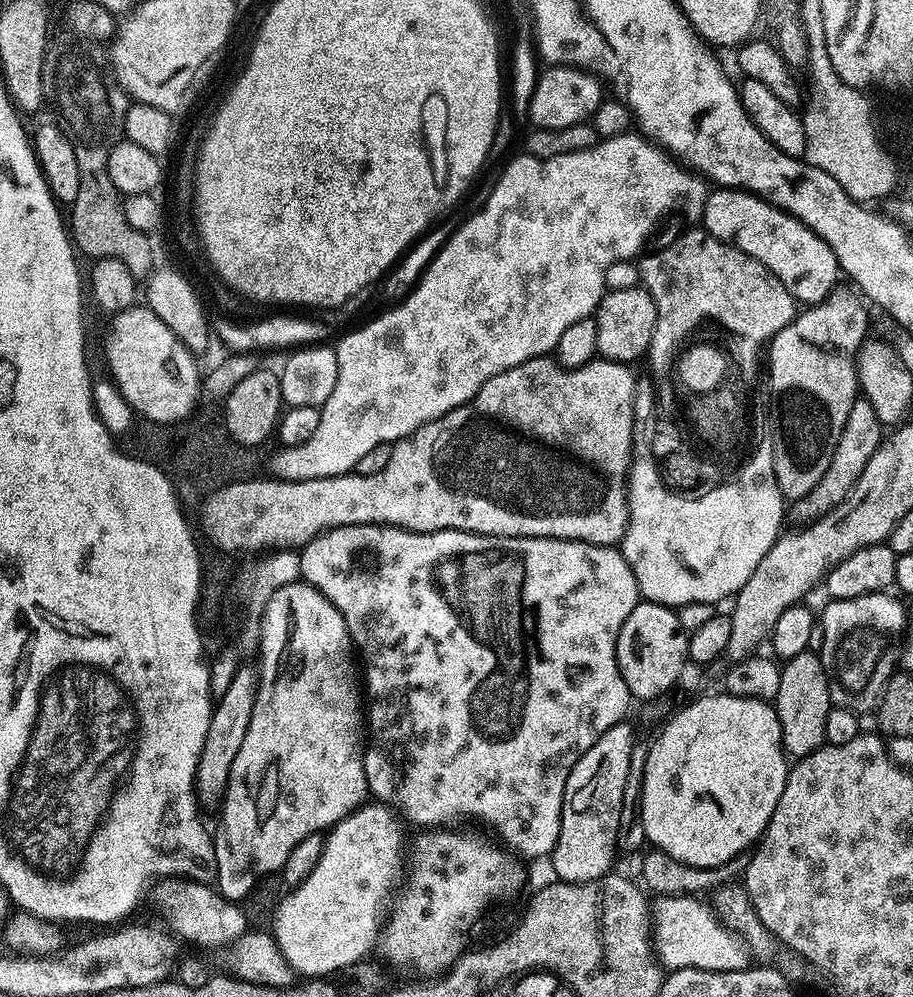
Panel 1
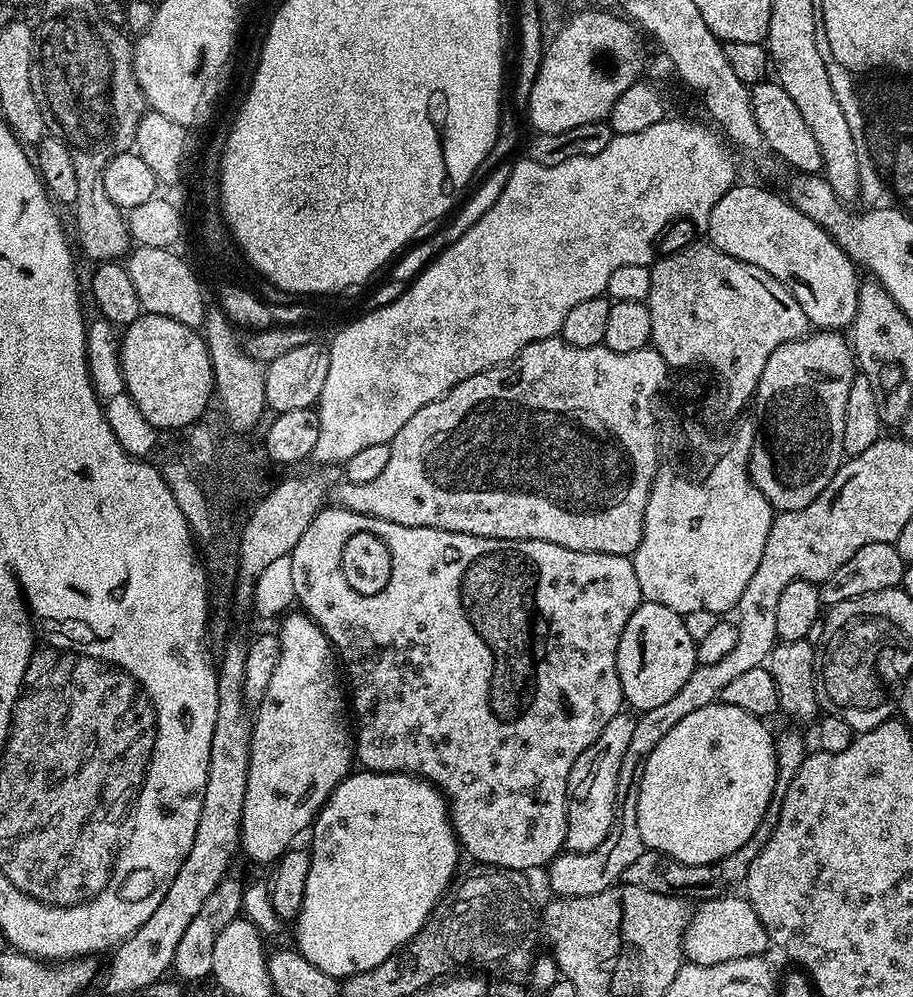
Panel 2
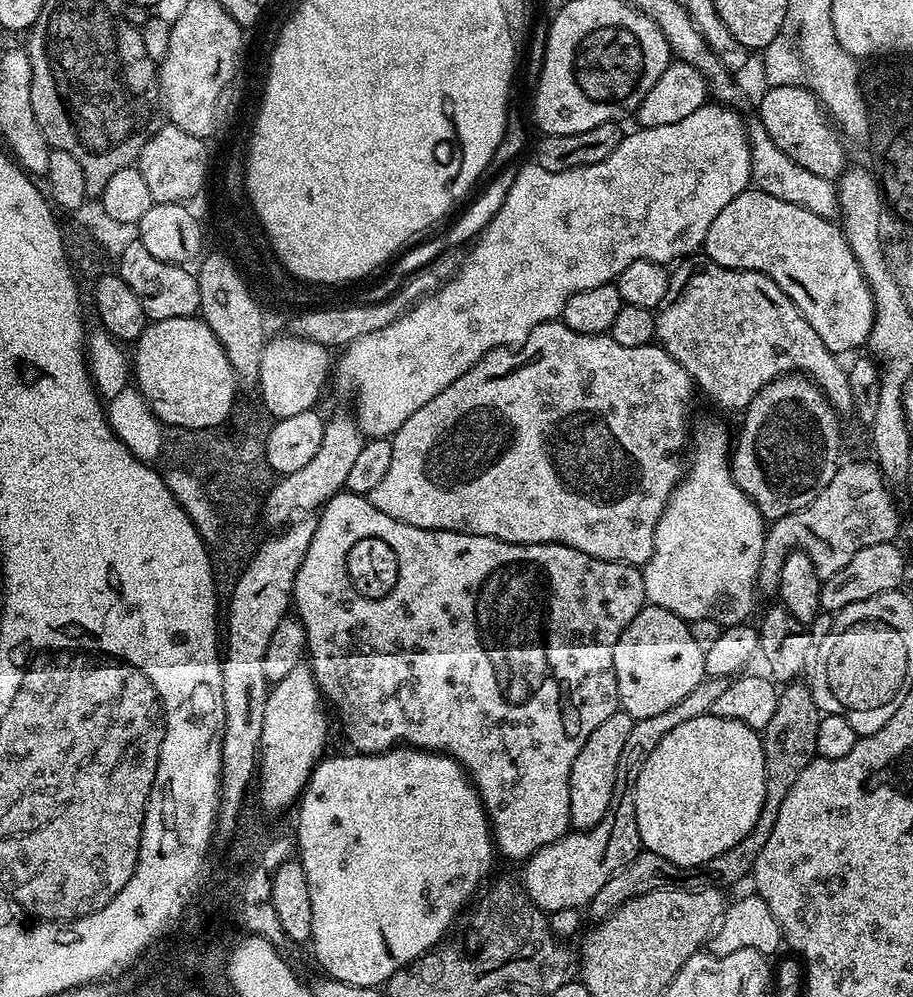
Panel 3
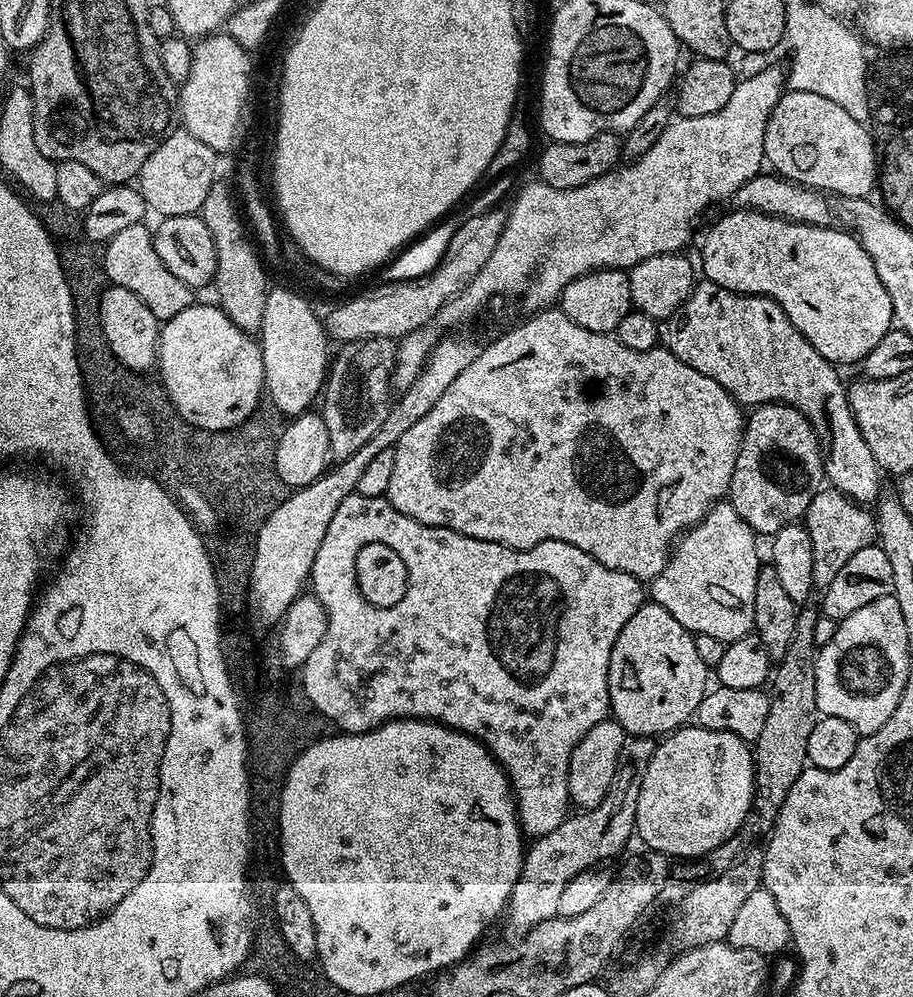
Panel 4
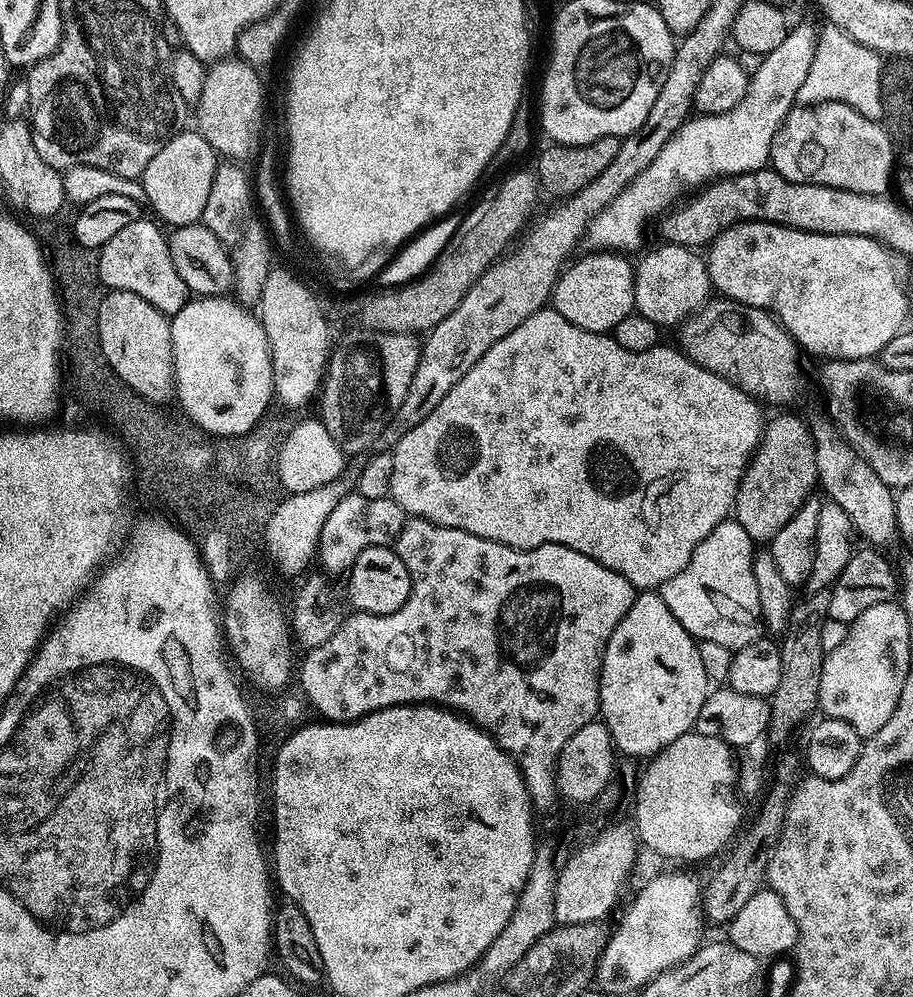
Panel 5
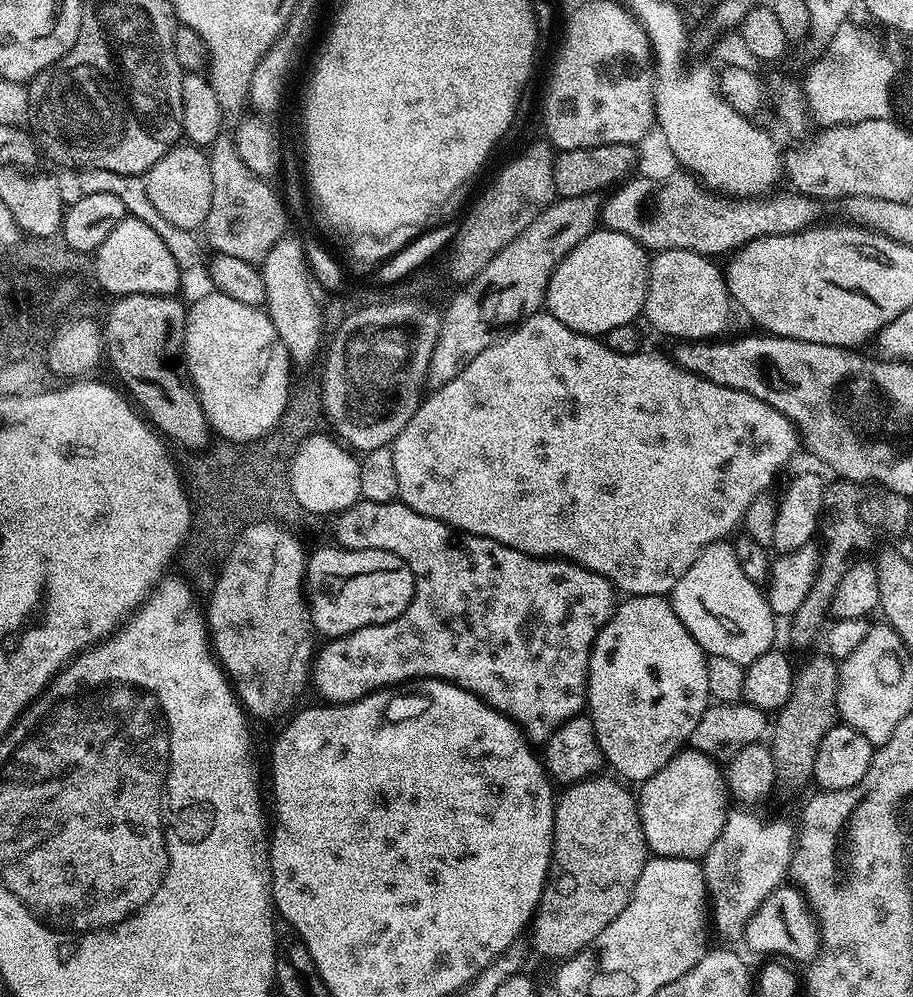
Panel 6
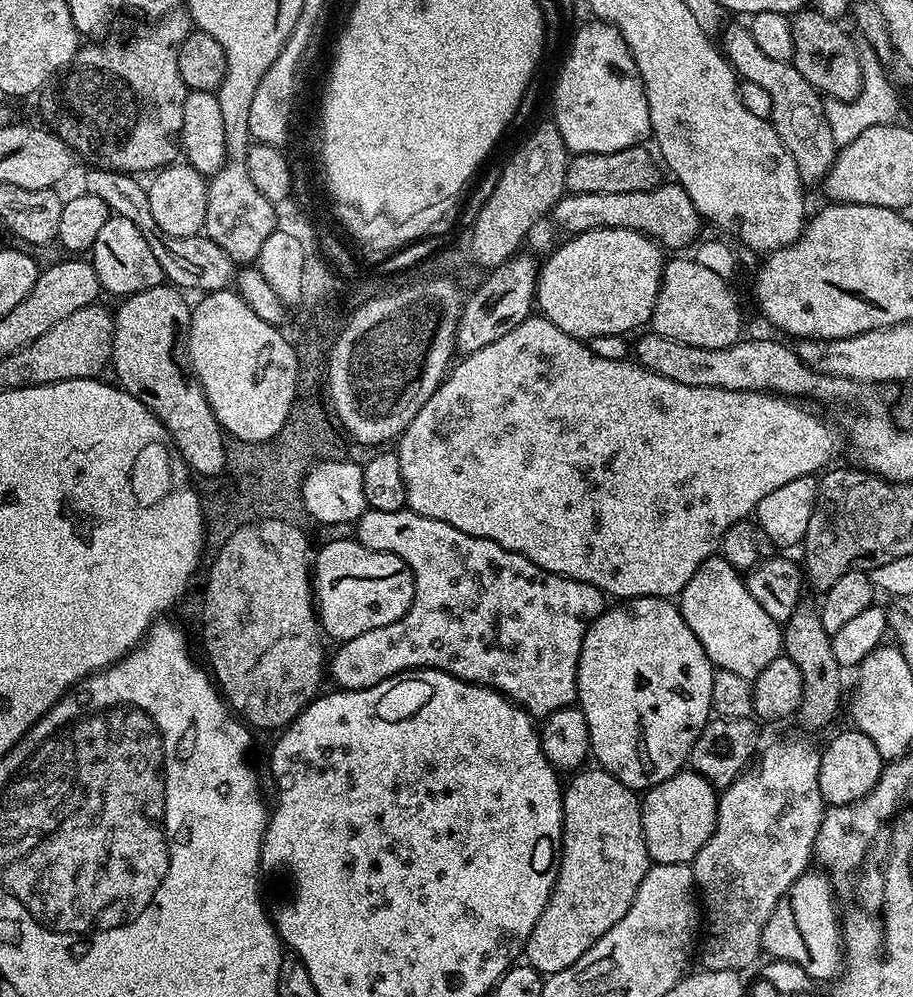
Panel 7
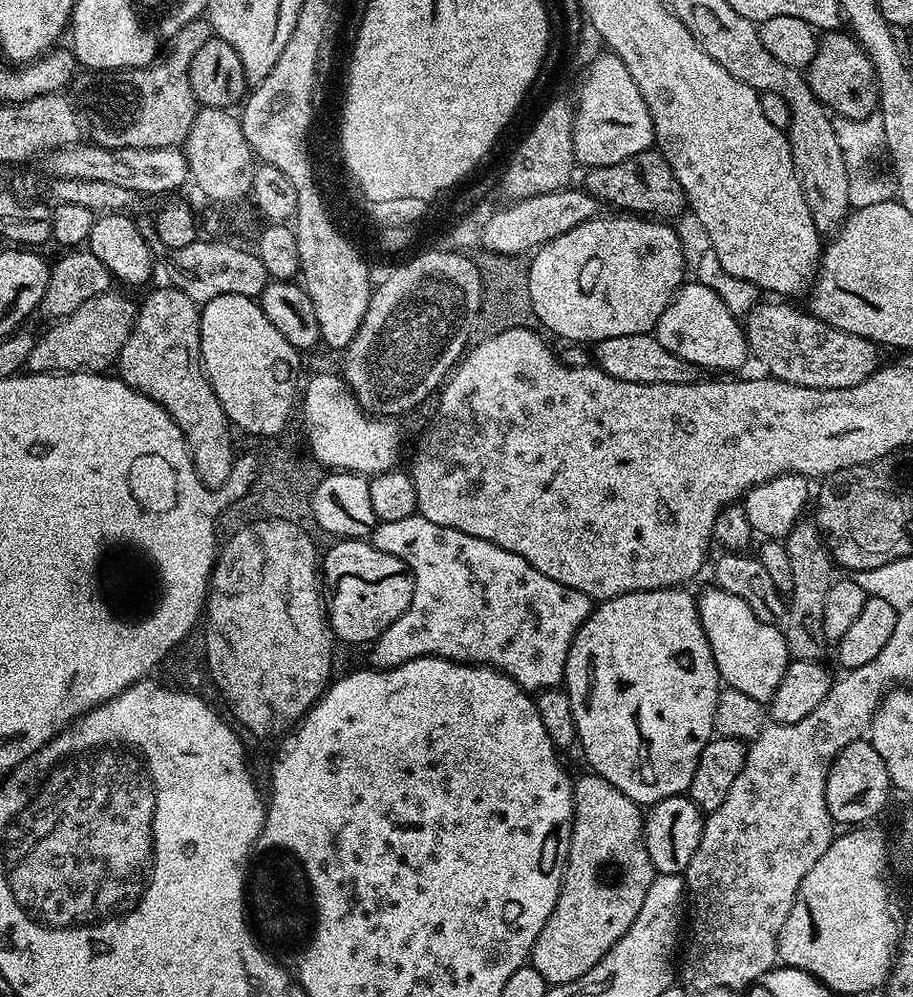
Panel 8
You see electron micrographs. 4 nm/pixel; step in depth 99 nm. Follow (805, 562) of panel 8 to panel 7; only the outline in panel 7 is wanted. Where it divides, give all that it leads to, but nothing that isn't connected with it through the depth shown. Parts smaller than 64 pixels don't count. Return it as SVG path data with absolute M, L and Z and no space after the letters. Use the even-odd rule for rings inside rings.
M801 602L782 628L782 652L802 670L802 702L798 721L804 728L824 728L840 712L840 695L844 692L844 676L831 650L832 637L822 626L820 609L815 603Z

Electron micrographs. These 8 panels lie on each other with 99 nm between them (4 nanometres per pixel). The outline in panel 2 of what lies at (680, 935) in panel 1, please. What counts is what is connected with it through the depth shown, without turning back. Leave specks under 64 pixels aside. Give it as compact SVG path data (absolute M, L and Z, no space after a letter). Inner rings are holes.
M740 894L699 901L684 931L684 959L690 964L714 966L718 962L764 956L767 948L770 948L770 941L766 930L750 902Z

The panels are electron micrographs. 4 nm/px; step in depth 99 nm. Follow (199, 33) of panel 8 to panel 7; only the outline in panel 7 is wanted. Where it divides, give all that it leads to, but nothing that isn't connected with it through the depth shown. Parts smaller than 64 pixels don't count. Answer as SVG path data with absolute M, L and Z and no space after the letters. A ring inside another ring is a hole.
M184 10L169 12L167 16L159 17L155 22L157 24L149 30L148 36L132 36L125 44L92 44L89 48L88 45L81 47L67 71L57 75L39 93L40 112L44 115L45 120L43 120L43 123L59 140L66 142L68 149L79 159L81 156L82 159L89 160L89 165L97 168L108 168L112 172L126 172L129 174L148 172L147 174L152 174L159 169L168 167L177 159L178 149L180 148L180 131L182 130L182 106L186 106L186 98L189 93L187 85L184 84L182 76L179 74L178 54L179 47L182 46L183 40L194 30L194 25L191 16Z

